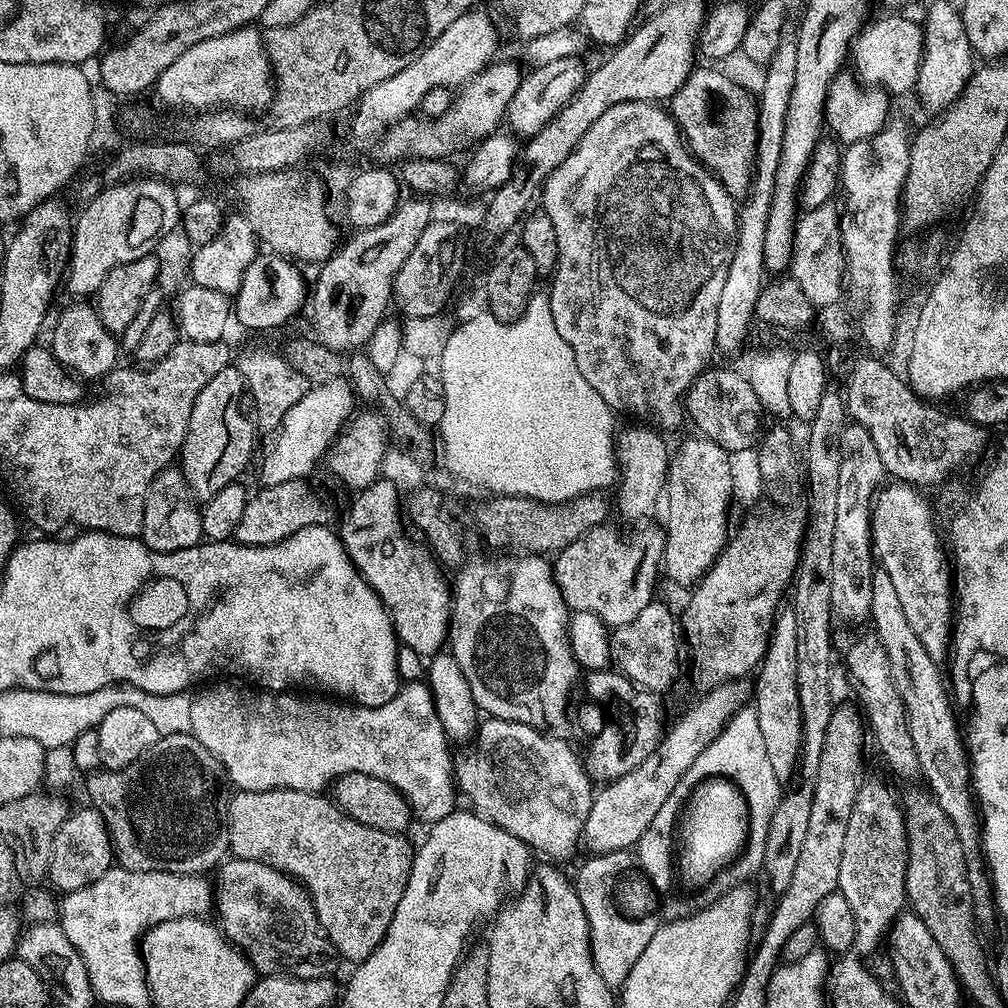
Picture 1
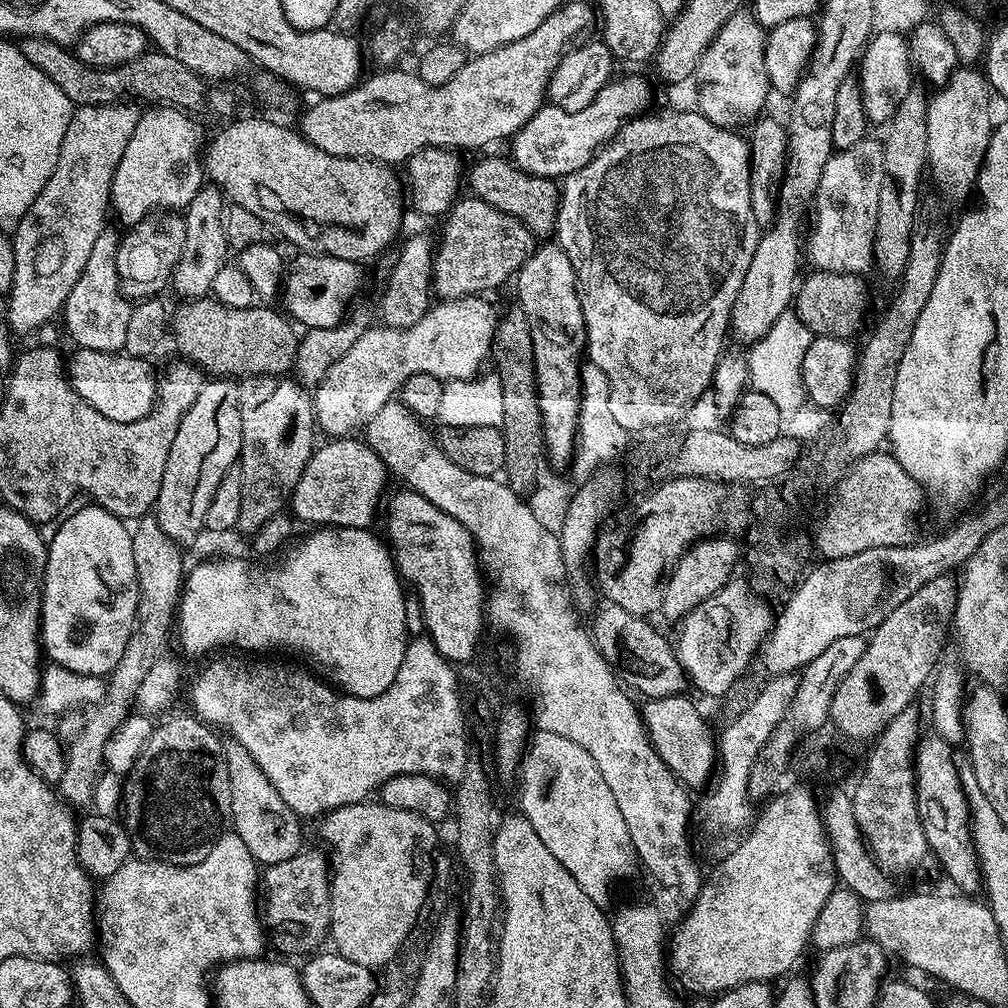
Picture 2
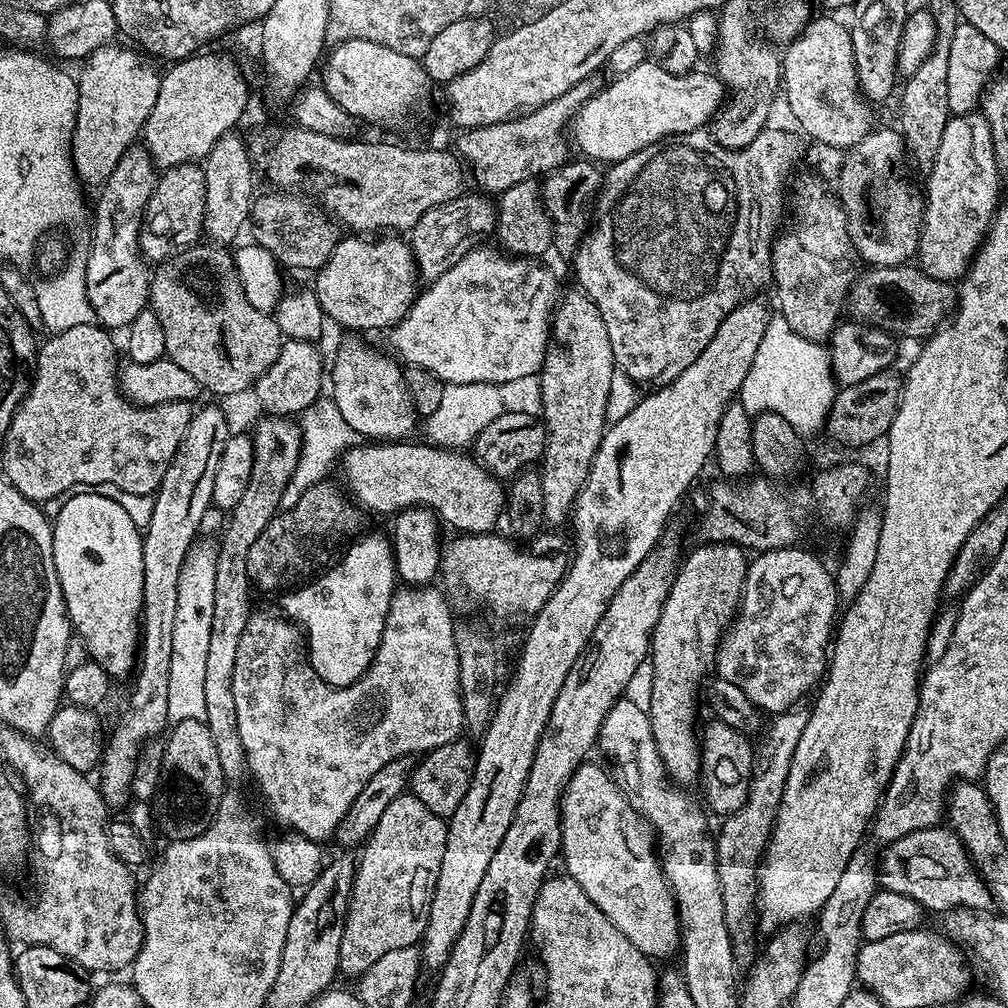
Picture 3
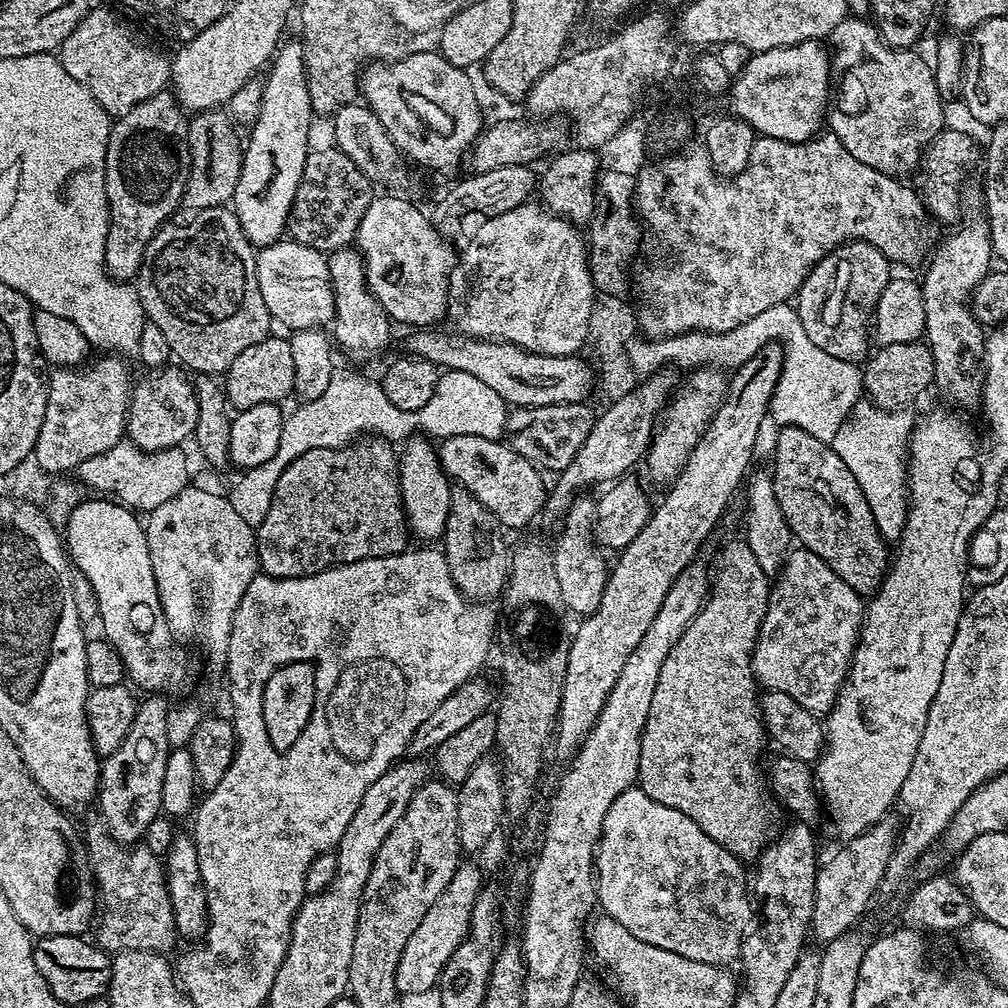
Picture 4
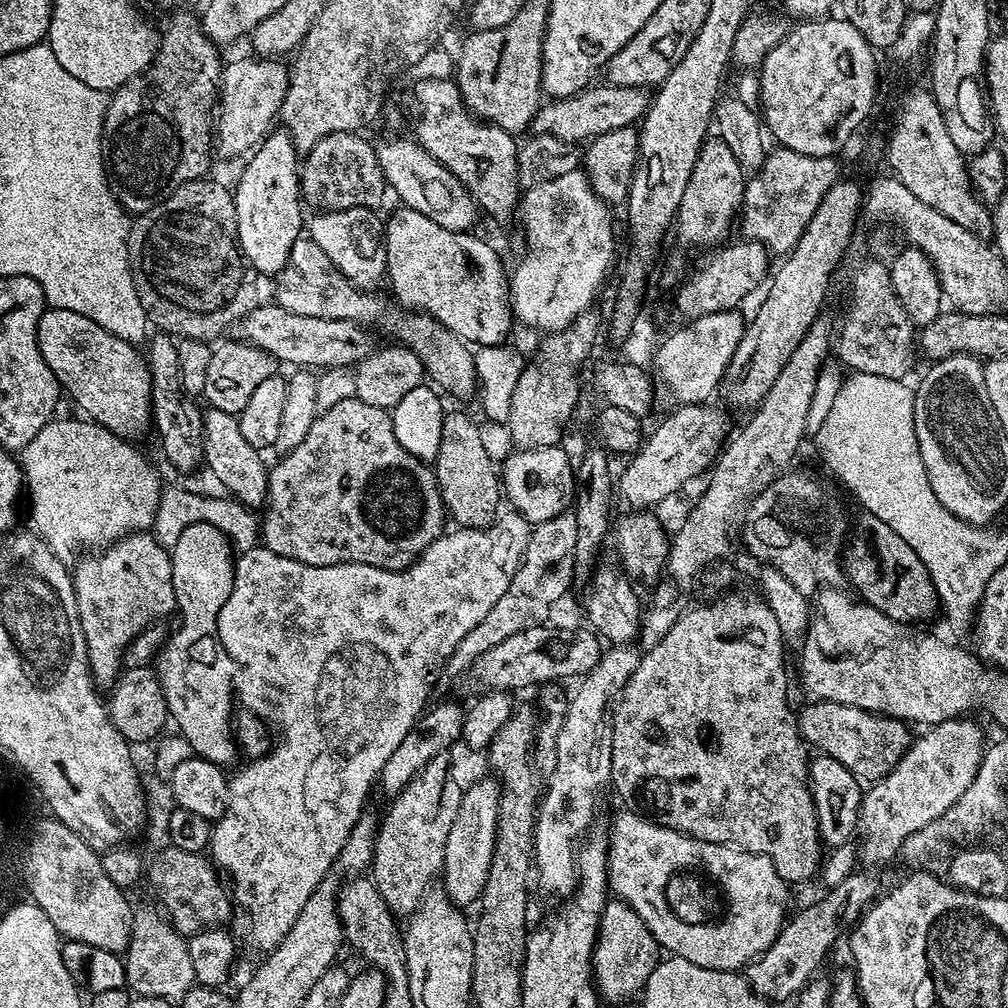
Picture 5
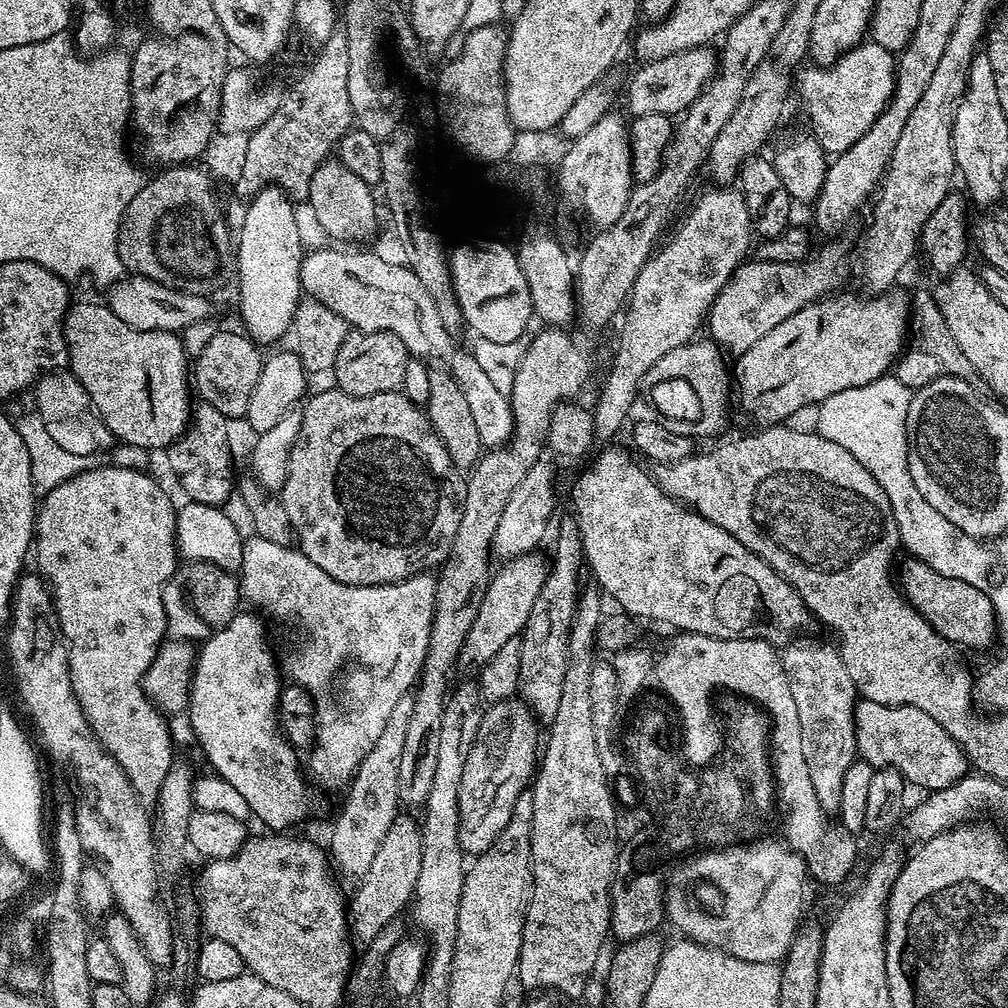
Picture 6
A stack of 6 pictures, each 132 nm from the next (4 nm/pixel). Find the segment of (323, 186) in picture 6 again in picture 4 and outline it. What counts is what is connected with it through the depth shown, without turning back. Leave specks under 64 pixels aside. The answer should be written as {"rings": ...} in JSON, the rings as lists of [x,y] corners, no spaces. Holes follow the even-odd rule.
{"rings":[[[355,247],[340,248],[328,256],[328,269],[336,302],[336,315],[330,324],[331,335],[339,347],[341,344],[352,353],[354,359],[368,360],[387,344],[390,319],[368,285],[364,257]]]}

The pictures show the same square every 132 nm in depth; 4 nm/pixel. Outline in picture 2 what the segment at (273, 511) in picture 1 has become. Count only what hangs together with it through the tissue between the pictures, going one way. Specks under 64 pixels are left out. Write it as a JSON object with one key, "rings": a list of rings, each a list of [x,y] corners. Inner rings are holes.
{"rings":[[[339,437],[328,441],[324,446],[320,445],[313,451],[310,458],[310,462],[306,464],[306,468],[302,472],[302,477],[299,478],[298,482],[295,484],[295,490],[292,491],[290,497],[290,508],[292,504],[293,512],[302,520],[312,523],[312,526],[325,526],[325,527],[337,527],[337,528],[368,528],[371,525],[371,520],[376,516],[376,507],[381,507],[382,501],[385,499],[386,491],[384,492],[384,487],[387,486],[388,480],[390,481],[390,473],[387,468],[384,467],[382,458],[380,455],[372,449],[370,445],[367,444],[363,439],[356,440],[360,438],[355,437]]]}

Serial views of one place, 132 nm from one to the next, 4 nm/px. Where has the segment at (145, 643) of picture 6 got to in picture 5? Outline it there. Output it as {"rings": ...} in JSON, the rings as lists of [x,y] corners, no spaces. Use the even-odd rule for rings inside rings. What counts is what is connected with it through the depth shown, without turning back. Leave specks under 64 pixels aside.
{"rings":[[[132,531],[103,549],[104,556],[85,555],[72,572],[74,598],[82,634],[86,638],[88,665],[97,685],[111,686],[122,671],[124,647],[144,629],[176,612],[172,558],[151,531]]]}

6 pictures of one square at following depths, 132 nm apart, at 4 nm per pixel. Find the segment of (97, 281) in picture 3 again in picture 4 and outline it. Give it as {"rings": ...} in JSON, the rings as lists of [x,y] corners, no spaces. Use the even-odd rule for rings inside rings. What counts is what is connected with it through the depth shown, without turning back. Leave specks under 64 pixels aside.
{"rings":[[[165,90],[154,94],[152,98],[146,98],[146,102],[135,104],[129,112],[115,117],[112,129],[110,130],[110,138],[106,146],[106,162],[104,163],[104,185],[106,186],[106,194],[108,195],[108,233],[106,234],[106,258],[104,263],[111,275],[121,282],[128,282],[133,279],[140,271],[140,263],[144,261],[144,251],[150,242],[150,238],[154,238],[154,234],[169,219],[168,216],[177,207],[181,207],[184,199],[184,191],[186,190],[186,182],[188,181],[188,171],[192,165],[192,159],[188,153],[188,122],[189,117],[186,115],[185,109],[180,107],[179,100],[171,91]]]}

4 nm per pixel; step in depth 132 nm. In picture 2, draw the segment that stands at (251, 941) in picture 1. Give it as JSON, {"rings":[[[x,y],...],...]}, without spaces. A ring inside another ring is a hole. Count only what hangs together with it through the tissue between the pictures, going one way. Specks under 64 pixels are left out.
{"rings":[[[308,846],[294,854],[294,858],[269,864],[263,869],[262,920],[271,929],[271,943],[273,940],[284,952],[312,954],[323,945],[320,944],[323,940],[329,939],[332,926],[330,860],[321,852]]]}

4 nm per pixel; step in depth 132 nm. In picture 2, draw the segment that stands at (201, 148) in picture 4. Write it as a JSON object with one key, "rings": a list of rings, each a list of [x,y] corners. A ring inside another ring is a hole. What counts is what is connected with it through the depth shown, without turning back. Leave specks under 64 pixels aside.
{"rings":[[[172,210],[144,217],[142,222],[131,225],[125,236],[119,237],[116,255],[120,293],[129,301],[139,302],[160,294],[172,279],[172,271],[182,254],[182,242],[186,242],[186,226],[183,215]]]}

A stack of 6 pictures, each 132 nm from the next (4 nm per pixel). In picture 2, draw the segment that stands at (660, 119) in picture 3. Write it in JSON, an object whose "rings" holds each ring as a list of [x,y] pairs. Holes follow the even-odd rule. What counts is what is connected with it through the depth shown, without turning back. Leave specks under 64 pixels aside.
{"rings":[[[624,76],[621,80],[613,79],[598,93],[597,97],[585,109],[571,113],[568,110],[555,106],[545,106],[538,109],[534,118],[526,122],[515,136],[511,137],[512,144],[511,159],[515,167],[531,175],[545,176],[551,178],[563,178],[574,174],[574,170],[582,170],[586,162],[590,162],[592,157],[616,135],[627,120],[631,120],[641,114],[647,113],[648,108],[648,84],[640,76]]]}

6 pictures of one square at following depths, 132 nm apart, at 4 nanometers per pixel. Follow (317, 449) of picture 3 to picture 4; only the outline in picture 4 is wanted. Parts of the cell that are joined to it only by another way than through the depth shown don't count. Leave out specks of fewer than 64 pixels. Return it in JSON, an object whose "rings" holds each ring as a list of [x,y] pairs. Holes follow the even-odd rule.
{"rings":[[[333,371],[330,386],[326,386],[320,397],[303,401],[296,407],[300,408],[287,413],[282,426],[282,439],[278,441],[274,458],[270,458],[270,462],[262,462],[262,466],[247,469],[241,475],[244,477],[232,489],[227,489],[227,498],[236,513],[252,529],[259,528],[262,518],[266,518],[282,470],[286,470],[286,466],[290,466],[290,462],[294,462],[302,454],[315,448],[343,448],[344,445],[353,443],[361,434],[375,434],[389,442],[404,442],[413,434],[428,433],[424,415],[420,412],[398,410],[398,406],[394,406],[394,402],[386,398],[383,383],[376,381],[375,384],[356,372]]]}

